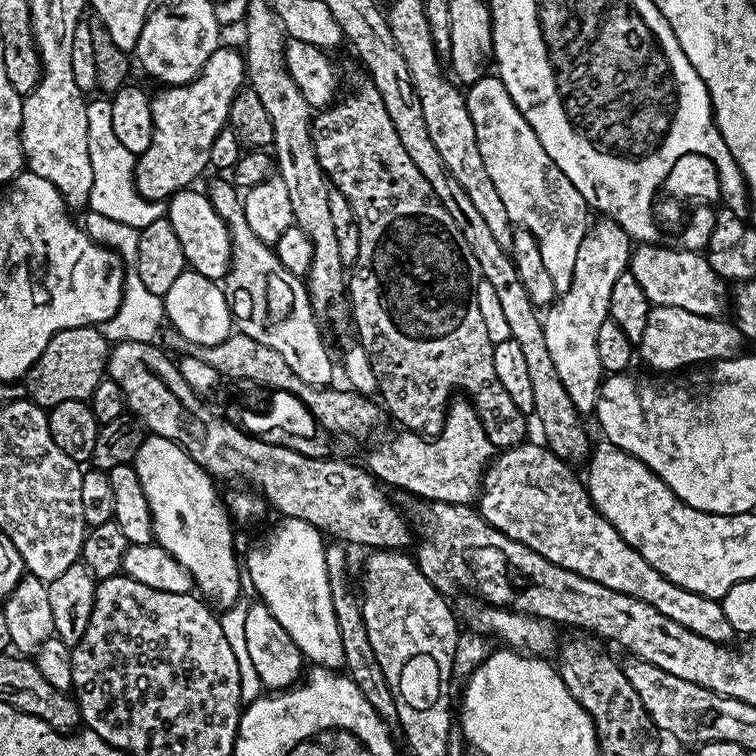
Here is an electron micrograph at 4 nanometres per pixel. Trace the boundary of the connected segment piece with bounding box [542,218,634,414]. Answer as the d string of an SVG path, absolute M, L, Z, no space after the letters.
M600 218L596 224L589 227L582 238L582 246L578 246L578 258L574 262L574 282L570 282L570 290L557 295L551 304L547 305L543 313L544 333L546 334L546 350L550 350L550 358L554 358L554 368L566 386L566 392L574 402L574 406L581 414L592 414L596 410L596 399L600 397L600 385L606 373L598 356L598 329L602 322L610 319L610 290L614 290L614 282L618 274L629 271L630 257L634 247L633 237L629 236L618 222L607 218Z

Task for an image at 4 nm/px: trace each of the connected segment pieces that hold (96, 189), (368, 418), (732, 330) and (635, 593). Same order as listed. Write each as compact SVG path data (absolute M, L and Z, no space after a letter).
M107 99L87 101L86 130L88 131L88 149L94 170L94 186L90 190L87 202L100 216L113 220L116 224L125 224L128 228L139 230L150 226L150 222L161 219L166 208L159 200L144 200L136 189L136 157L118 142L114 135L114 125L110 123L111 103Z
M237 331L226 337L217 345L201 347L198 355L214 370L220 372L221 377L232 380L249 380L252 384L261 384L264 388L273 388L276 394L288 393L296 396L308 408L308 415L316 420L317 425L325 433L341 432L344 436L368 436L380 424L382 408L375 399L361 396L359 392L336 388L337 386L316 387L307 385L290 370L289 364L277 351L264 346L260 342L248 338L246 334Z
M654 306L646 318L646 331L638 345L638 356L656 374L676 374L713 360L733 360L745 351L746 341L731 319L690 314L678 306Z
M521 442L515 448L503 449L488 465L482 477L482 491L478 496L478 511L480 517L488 524L493 524L502 534L506 534L510 538L514 538L518 542L522 542L526 546L530 546L530 550L534 550L538 554L542 554L542 558L546 558L550 562L554 562L558 566L562 566L566 570L574 570L574 574L578 574L582 578L590 578L590 582L598 582L602 586L610 586L610 590L618 590L618 594L630 594L630 598L638 598L642 602L646 602L650 606L654 606L654 610L658 610L658 614L666 614L666 618L678 622L678 626L686 626L686 630L694 630L694 634L702 634L702 638L710 638L710 642L718 642L719 644L728 644L733 639L734 633L730 626L730 618L726 618L726 610L723 603L719 600L711 600L702 594L694 594L690 590L682 590L682 586L674 586L674 582L670 582L662 574L658 574L658 570L654 570L654 566L650 566L650 562L646 562L646 558L642 558L642 554L638 554L638 550L624 541L622 534L618 534L618 530L614 530L614 526L610 526L610 522L606 522L606 518L593 506L592 499L588 496L588 490L583 479L580 480L567 468L565 461L561 457L555 456L551 448L540 444L528 444L529 442Z

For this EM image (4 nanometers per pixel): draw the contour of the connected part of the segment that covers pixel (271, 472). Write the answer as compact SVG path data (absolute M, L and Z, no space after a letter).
M124 341L113 343L108 353L106 369L107 379L118 382L118 386L122 386L127 411L143 421L151 435L170 438L175 444L182 446L182 450L190 454L190 458L194 458L194 462L205 468L208 475L217 481L245 480L248 483L245 485L262 494L264 500L273 509L276 507L280 511L281 517L302 518L302 522L310 522L310 526L314 526L337 541L349 540L352 544L365 544L368 550L404 550L408 548L408 543L409 545L413 543L414 532L405 513L401 509L401 513L396 509L395 502L384 493L387 492L385 485L381 484L367 467L360 465L359 468L348 460L310 458L286 446L271 444L243 432L239 426L232 424L223 415L219 416L218 413L212 412L211 408L204 404L205 397L186 384L186 379L179 373L177 361L156 347L155 343Z

